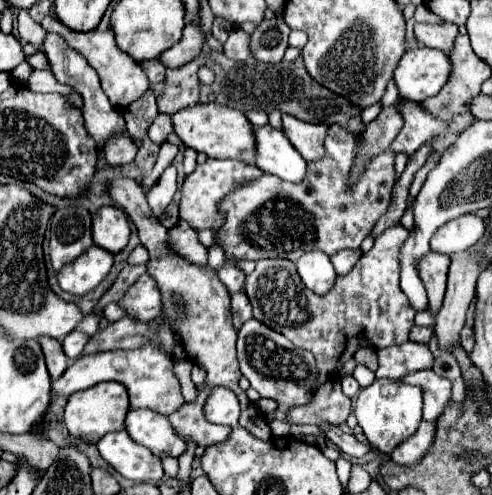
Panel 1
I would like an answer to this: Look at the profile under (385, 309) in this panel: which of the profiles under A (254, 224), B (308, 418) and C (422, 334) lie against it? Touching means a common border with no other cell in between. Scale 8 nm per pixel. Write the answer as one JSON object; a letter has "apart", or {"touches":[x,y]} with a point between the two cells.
{"A":{"touches":[276,258]},"B":{"touches":[323,383]},"C":{"touches":[409,332]}}

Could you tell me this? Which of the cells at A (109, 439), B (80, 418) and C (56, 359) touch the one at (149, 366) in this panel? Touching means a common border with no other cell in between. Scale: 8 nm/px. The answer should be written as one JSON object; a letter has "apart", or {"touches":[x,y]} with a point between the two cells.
{"A":"apart","B":{"touches":[106,380]},"C":{"touches":[62,373]}}

